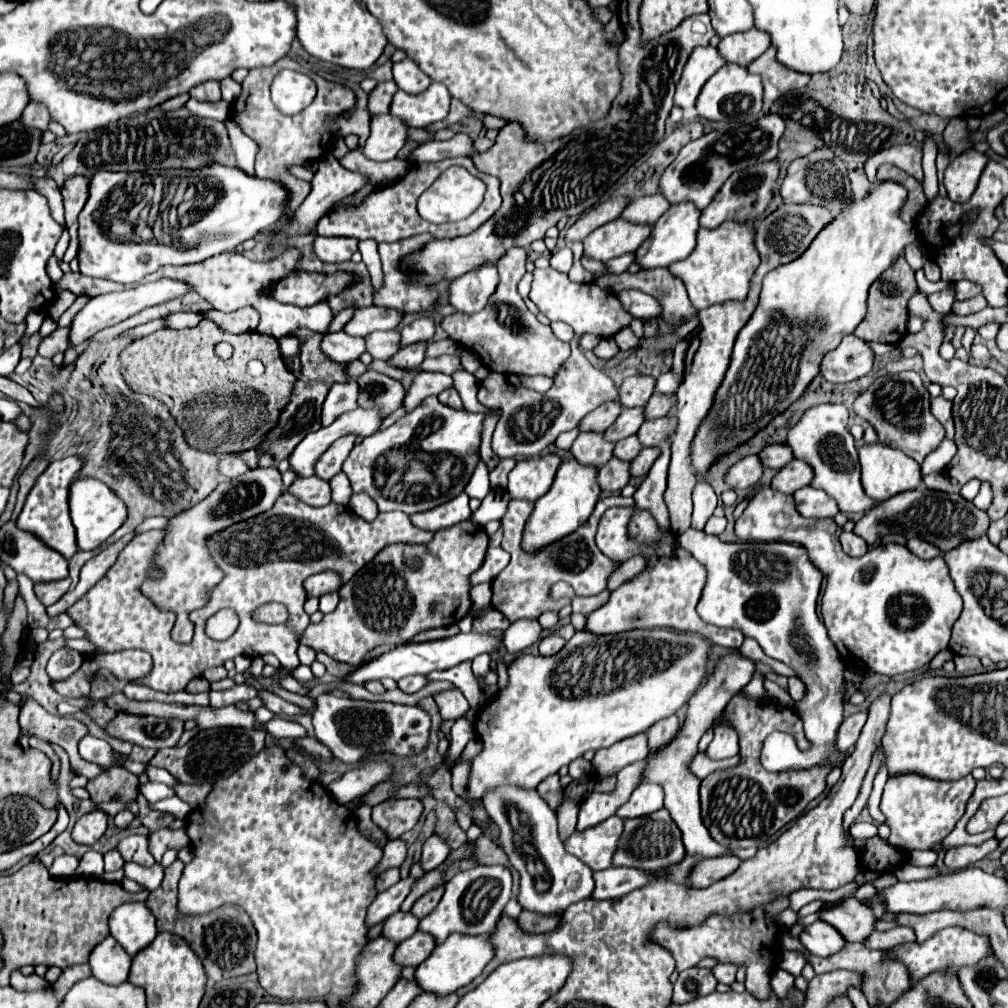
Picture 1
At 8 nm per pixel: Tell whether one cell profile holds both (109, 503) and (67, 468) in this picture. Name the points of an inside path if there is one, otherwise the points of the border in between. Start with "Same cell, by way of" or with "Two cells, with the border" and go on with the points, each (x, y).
Two cells, with the border (78, 477), (76, 477), (76, 479), (74, 479), (74, 482), (71, 484), (68, 495), (70, 517), (73, 526), (76, 530), (76, 541), (78, 550)

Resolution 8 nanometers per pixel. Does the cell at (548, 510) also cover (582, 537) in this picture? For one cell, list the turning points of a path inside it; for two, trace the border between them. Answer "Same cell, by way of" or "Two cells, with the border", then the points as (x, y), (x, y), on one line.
Two cells, with the border (538, 553), (543, 551), (543, 548), (546, 548), (548, 545), (562, 540), (565, 536), (570, 536), (577, 528), (583, 526), (591, 517), (598, 500)

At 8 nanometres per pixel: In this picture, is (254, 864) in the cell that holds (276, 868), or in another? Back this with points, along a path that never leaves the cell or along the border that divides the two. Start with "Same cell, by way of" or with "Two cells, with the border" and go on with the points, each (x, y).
Same cell, by way of (255, 863)

